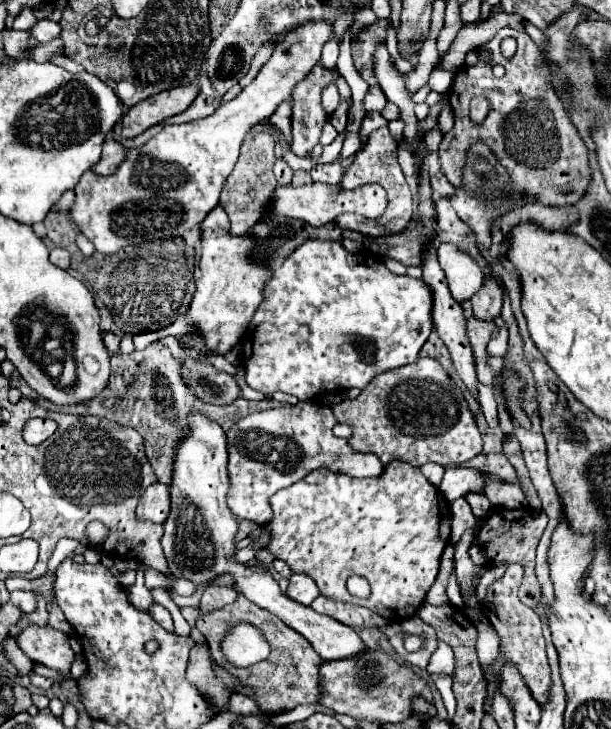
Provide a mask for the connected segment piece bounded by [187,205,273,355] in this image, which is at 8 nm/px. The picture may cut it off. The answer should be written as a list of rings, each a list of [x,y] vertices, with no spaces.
[[[217,205],[217,209],[213,209],[209,217],[205,217],[201,231],[201,279],[197,281],[197,291],[193,295],[187,317],[197,323],[201,331],[201,341],[207,343],[209,349],[223,355],[243,339],[247,325],[253,319],[253,313],[263,301],[263,289],[271,279],[273,271],[253,261],[255,241],[251,233],[245,233],[241,237],[231,235],[229,217],[221,205]]]

